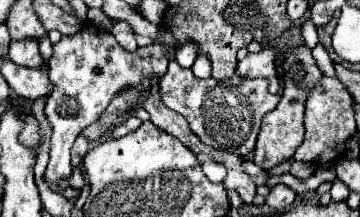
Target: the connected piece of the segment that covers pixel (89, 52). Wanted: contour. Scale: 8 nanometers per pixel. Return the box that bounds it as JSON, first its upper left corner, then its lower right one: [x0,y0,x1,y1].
[44,23,168,199]

